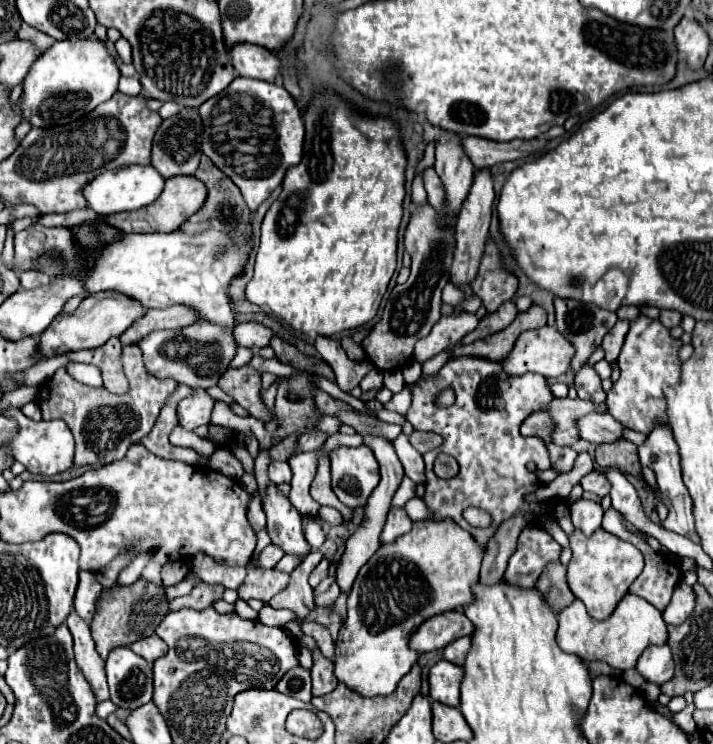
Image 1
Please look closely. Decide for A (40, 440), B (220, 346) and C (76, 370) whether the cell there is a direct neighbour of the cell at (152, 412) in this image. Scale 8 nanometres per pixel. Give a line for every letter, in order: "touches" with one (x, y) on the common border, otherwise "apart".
A: touches (70, 432)
B: touches (150, 373)
C: touches (79, 380)

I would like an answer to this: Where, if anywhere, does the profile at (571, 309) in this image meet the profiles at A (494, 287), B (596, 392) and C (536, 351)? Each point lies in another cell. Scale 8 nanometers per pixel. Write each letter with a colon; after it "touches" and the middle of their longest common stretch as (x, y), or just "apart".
A: apart
B: touches (579, 370)
C: touches (570, 344)

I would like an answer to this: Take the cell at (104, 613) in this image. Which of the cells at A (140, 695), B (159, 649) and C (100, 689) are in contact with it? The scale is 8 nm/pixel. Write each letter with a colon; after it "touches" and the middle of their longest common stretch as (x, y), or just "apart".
A: touches (114, 649)
B: touches (140, 638)
C: touches (94, 643)

